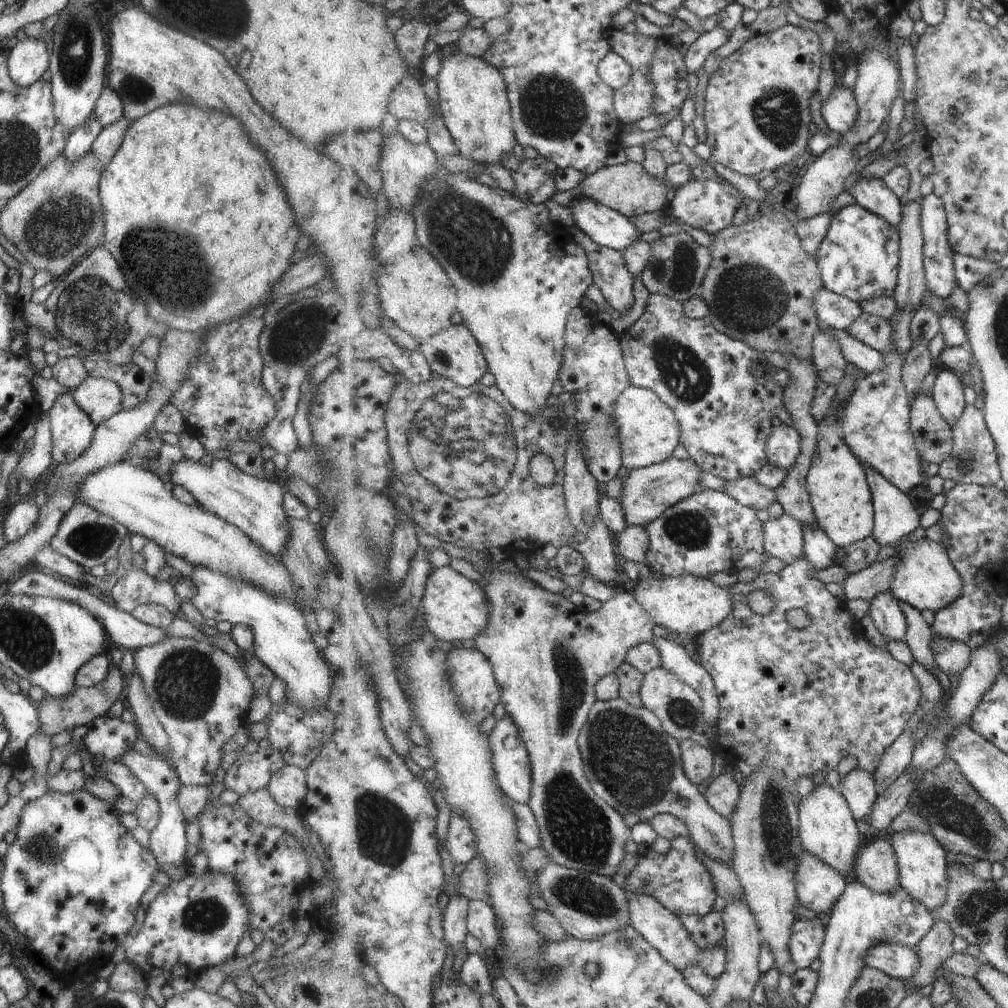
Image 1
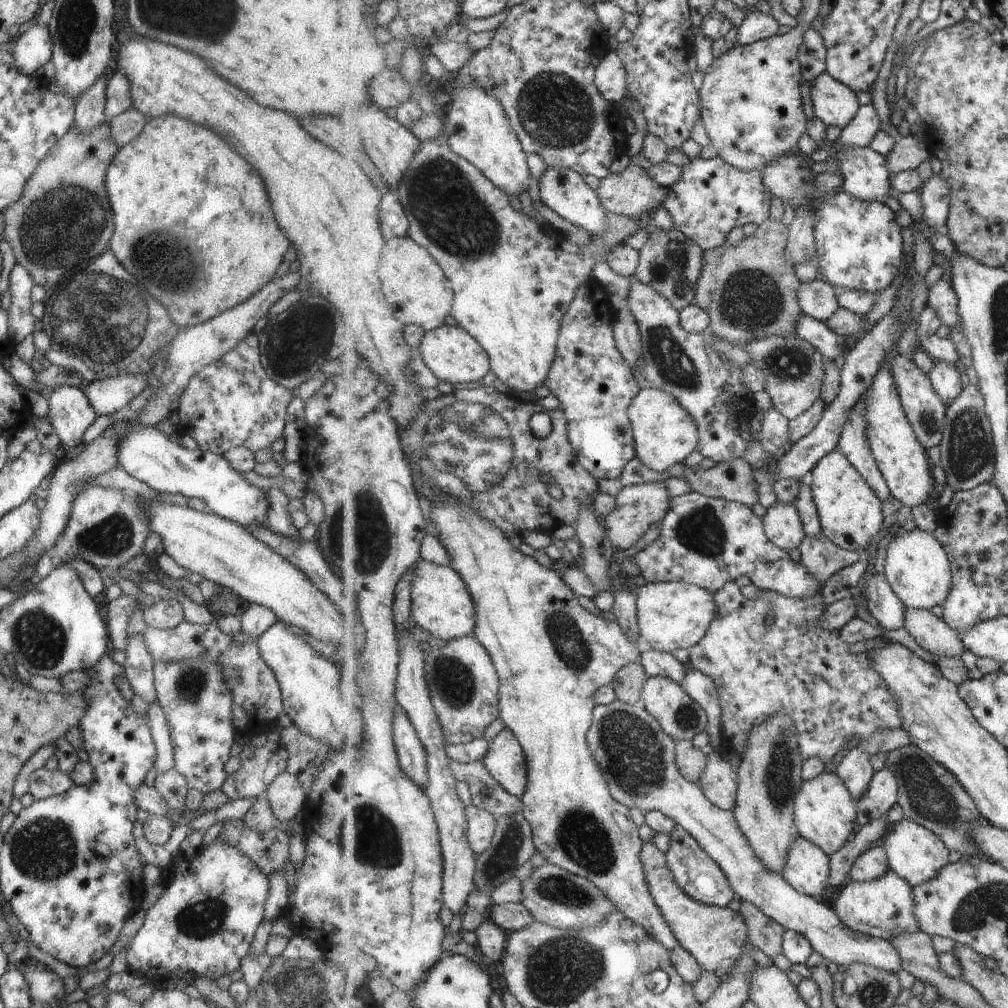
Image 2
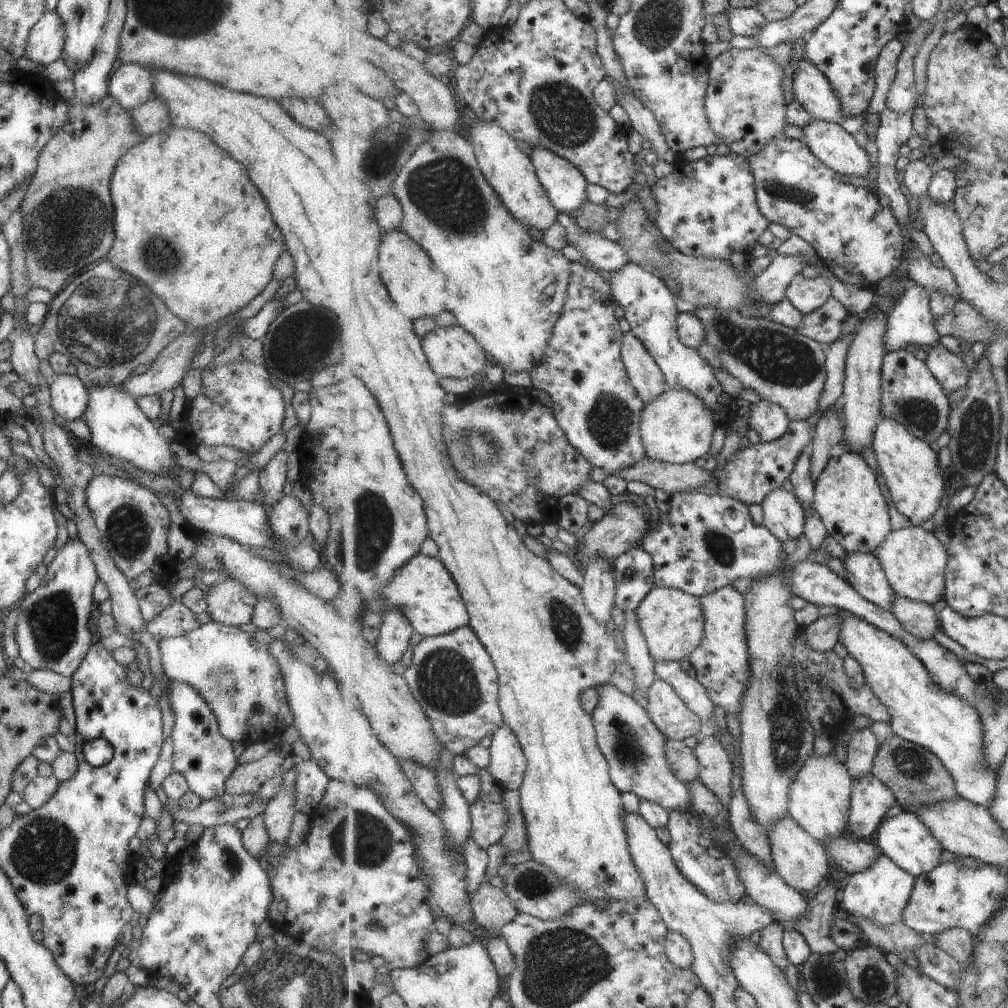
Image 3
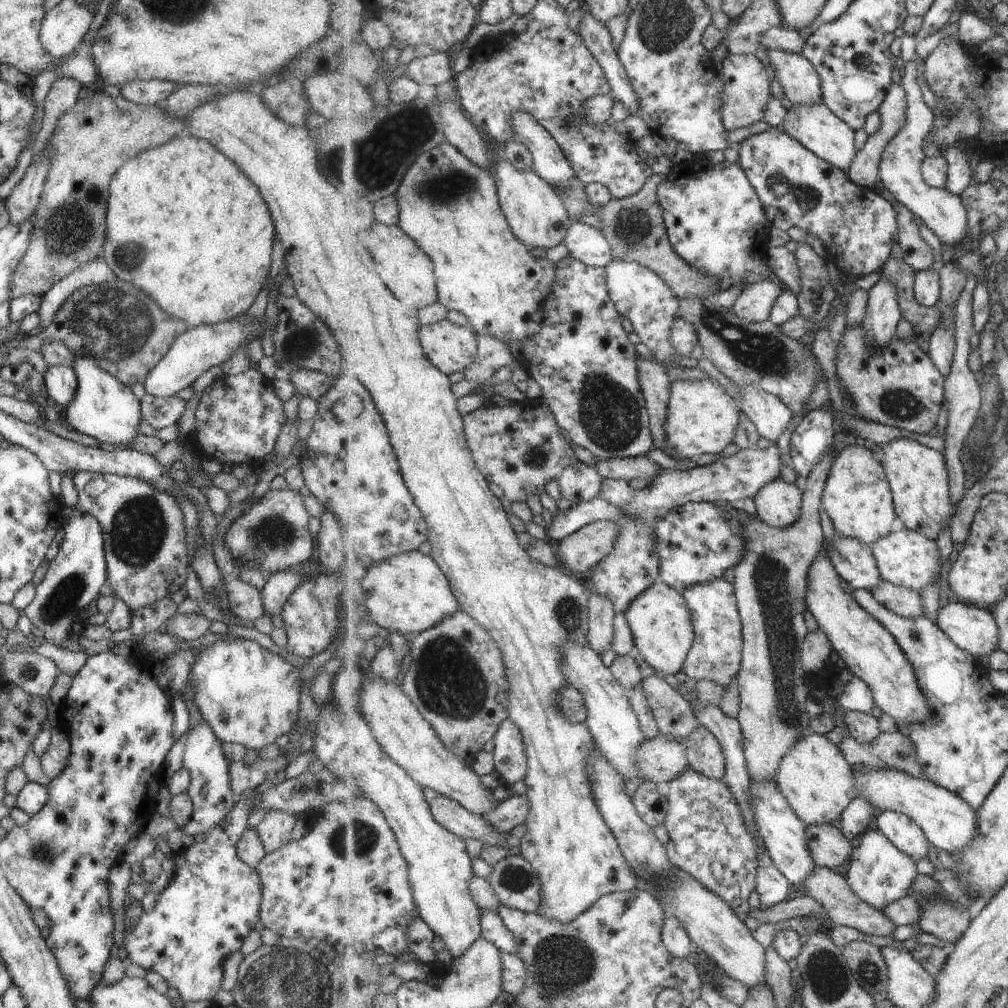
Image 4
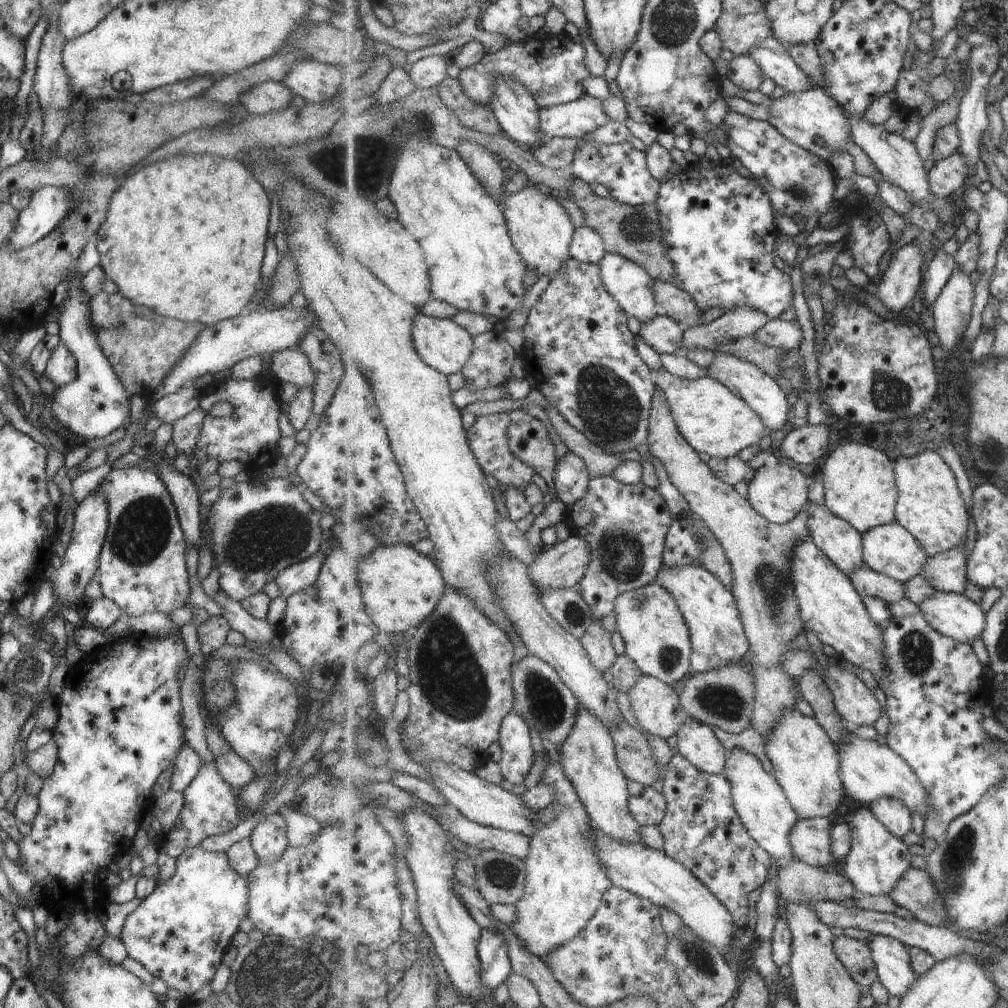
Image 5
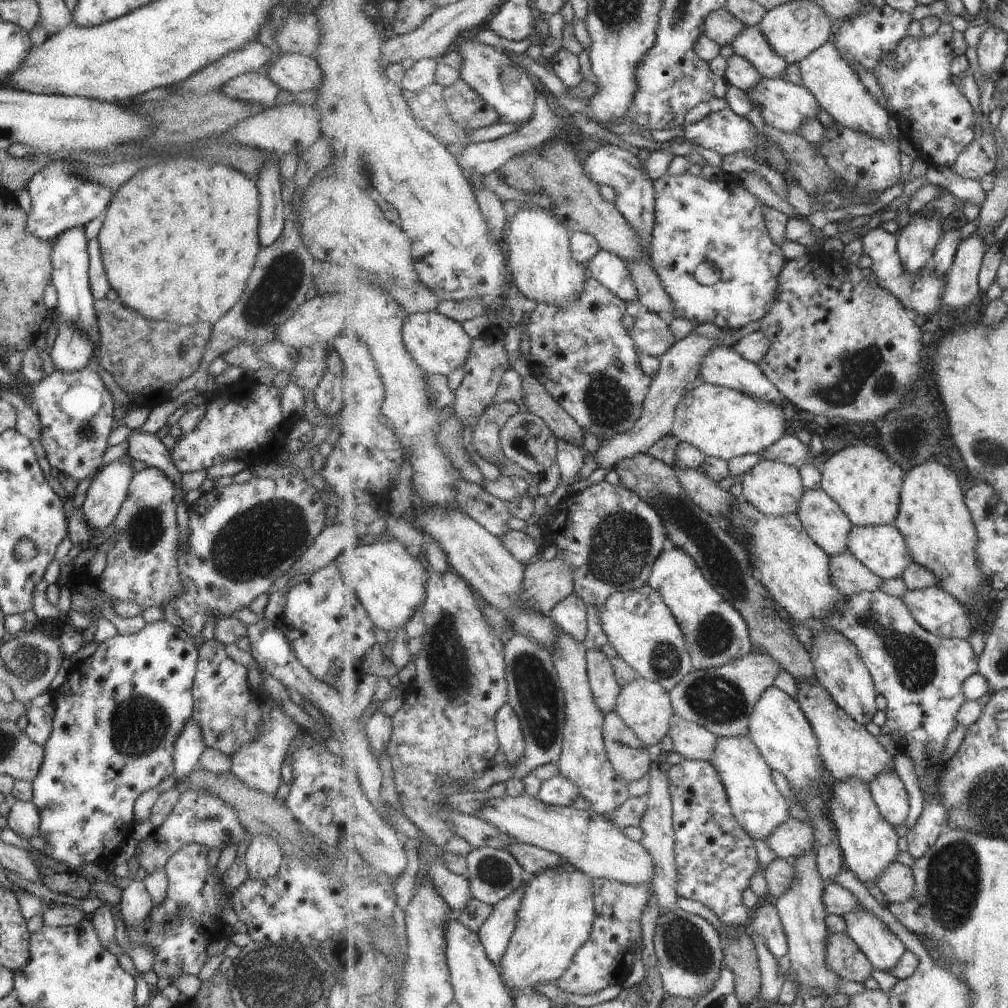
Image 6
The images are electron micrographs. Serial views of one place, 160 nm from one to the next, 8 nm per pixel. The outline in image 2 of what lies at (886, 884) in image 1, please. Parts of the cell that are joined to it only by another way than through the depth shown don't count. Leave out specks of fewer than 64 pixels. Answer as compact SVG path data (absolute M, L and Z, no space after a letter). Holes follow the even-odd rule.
M883 846L871 847L853 861L850 880L869 882L884 877L890 870L889 857Z

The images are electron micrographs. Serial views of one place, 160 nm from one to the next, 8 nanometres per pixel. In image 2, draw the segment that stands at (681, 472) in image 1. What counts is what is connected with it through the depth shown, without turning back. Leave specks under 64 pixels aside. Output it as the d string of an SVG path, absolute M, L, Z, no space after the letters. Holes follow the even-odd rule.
M645 483L642 485L627 485L621 489L616 496L615 510L602 518L606 533L611 539L613 546L618 553L624 553L627 548L634 546L639 539L656 522L662 522L670 509L670 502L673 499L669 496L667 488L662 483Z

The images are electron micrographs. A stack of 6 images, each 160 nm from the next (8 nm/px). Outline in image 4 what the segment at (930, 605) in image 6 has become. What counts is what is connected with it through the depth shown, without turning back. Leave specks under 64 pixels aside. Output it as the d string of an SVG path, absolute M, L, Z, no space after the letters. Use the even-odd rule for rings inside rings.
M949 601L938 610L936 624L955 644L974 656L998 648L998 622L987 608Z

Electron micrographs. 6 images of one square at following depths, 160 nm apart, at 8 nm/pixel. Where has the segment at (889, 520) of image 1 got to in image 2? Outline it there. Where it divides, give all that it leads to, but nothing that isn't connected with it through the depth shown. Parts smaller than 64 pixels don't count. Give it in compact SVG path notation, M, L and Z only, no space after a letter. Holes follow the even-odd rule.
M863 394L863 398L859 399L848 412L838 448L854 463L855 468L874 488L878 497L887 500L892 494L871 448L868 437L869 421L867 420L867 411L868 406L865 394Z

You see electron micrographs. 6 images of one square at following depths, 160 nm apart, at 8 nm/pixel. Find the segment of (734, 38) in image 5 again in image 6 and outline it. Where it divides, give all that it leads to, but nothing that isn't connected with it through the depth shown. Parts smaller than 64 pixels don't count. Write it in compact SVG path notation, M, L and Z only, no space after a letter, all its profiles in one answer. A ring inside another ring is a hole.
M726 8L711 13L706 18L704 34L719 46L730 45L734 38L745 31L746 25L739 22Z

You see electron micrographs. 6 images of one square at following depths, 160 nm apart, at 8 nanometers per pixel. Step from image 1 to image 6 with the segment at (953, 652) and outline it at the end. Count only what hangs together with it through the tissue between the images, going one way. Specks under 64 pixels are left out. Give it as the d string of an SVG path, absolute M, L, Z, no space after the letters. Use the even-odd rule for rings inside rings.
M849 550L846 553L830 557L832 580L843 594L849 597L862 592L875 592L881 588L884 580L865 566Z

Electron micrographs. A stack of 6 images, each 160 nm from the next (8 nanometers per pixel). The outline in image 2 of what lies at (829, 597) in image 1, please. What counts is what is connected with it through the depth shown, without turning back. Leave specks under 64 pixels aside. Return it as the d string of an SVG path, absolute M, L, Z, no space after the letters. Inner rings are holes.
M823 533L817 538L806 535L805 540L800 546L801 562L807 566L812 577L815 577L822 587L829 582L830 578L840 570L846 569L850 564L855 564L861 558L860 552L846 551L843 547L831 542ZM735 581L728 582L714 594L717 616L711 621L709 630L698 645L688 650L693 668L707 673L717 685L723 711L722 733L735 751L744 756L752 728L775 713L785 713L795 723L804 760L816 756L823 764L838 760L854 744L864 744L864 740L879 728L902 728L898 700L877 672L870 656L866 652L851 654L848 644L839 640L837 631L829 632L821 628L820 617L827 608L822 592L808 599L794 599L775 591L762 591L761 598L747 600ZM768 616L775 617L773 625L767 624Z

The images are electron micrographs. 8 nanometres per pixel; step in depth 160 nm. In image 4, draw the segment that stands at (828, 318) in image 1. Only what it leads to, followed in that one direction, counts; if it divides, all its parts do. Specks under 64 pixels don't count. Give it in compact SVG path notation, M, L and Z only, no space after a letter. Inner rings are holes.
M783 246L769 247L766 263L779 280L798 296L801 292L801 273L796 254Z

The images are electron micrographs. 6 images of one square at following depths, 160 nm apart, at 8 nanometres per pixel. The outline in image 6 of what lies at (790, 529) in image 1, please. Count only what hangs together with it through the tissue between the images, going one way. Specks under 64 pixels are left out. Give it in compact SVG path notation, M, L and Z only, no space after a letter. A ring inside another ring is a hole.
M763 460L758 462L742 478L743 494L759 512L770 517L795 514L800 509L800 504L806 491L803 477L798 466L787 465L779 461Z

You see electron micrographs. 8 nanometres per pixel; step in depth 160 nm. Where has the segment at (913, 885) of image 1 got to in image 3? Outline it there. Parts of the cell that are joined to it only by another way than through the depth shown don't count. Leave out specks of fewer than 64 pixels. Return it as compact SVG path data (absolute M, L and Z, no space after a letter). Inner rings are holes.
M901 811L899 815L886 819L879 826L875 842L883 854L887 854L893 862L898 863L903 870L909 872L915 878L923 874L929 874L936 870L940 864L943 864L940 854L945 848L915 813Z

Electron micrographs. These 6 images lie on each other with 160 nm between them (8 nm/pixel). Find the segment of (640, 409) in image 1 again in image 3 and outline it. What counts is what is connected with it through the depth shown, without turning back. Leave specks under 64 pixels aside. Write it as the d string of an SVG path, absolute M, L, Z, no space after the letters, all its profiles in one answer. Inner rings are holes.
M668 389L643 408L641 426L646 457L665 464L687 465L711 452L715 430L720 421L705 402L689 390Z

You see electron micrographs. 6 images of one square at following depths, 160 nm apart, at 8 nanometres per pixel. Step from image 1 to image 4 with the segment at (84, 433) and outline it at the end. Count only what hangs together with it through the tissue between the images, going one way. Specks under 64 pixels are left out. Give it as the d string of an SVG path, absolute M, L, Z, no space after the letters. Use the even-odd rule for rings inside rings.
M50 366L42 374L44 396L58 409L65 408L75 394L77 384L74 370L70 366Z

